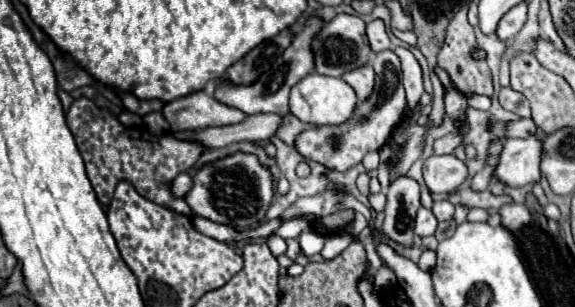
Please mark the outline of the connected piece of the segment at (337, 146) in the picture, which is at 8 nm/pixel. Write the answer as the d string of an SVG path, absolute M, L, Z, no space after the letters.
M386 49L384 53L376 53L372 67L376 71L376 87L374 93L366 101L358 101L354 117L346 121L344 125L324 125L318 129L310 129L298 135L296 149L302 157L322 163L328 169L336 171L348 171L356 167L362 157L370 151L378 151L388 143L392 137L396 125L402 121L406 111L406 93L404 85L400 81L400 59L392 53L392 49Z

